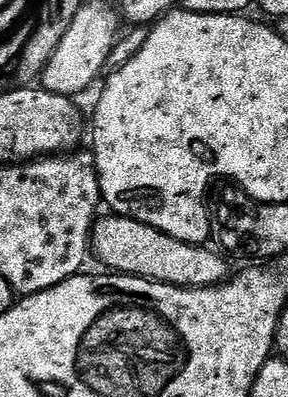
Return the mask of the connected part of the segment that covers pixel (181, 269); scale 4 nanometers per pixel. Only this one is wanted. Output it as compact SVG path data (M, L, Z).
M118 214L99 217L94 224L92 250L95 255L98 253L107 271L149 278L152 282L167 282L169 286L217 286L226 281L227 259L217 249L209 250L211 247L206 244L193 246L181 242L135 218Z

